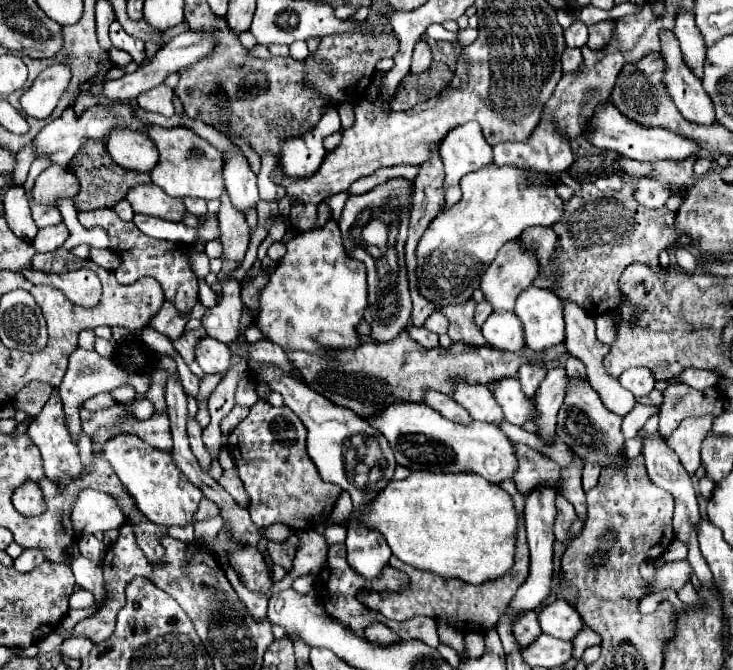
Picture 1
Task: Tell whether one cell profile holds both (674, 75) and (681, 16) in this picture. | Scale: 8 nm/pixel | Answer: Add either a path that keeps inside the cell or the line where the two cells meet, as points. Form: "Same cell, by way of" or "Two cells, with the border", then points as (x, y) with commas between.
Two cells, with the border (672, 31), (672, 33), (674, 33), (674, 35), (676, 36), (676, 39), (678, 39), (679, 41), (680, 49)

